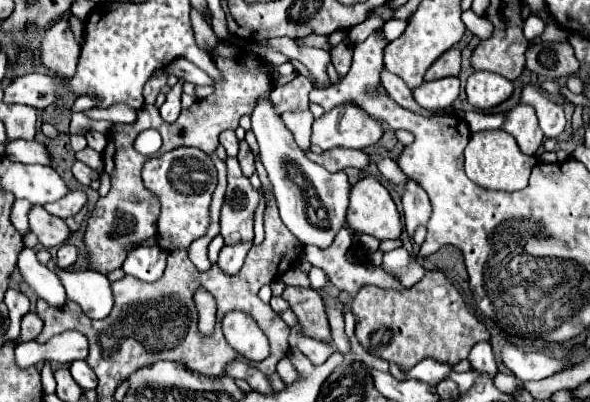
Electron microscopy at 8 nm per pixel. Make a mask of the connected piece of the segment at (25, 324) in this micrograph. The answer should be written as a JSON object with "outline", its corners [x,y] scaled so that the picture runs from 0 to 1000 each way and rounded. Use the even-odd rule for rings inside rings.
{"outline":[[[46,779],[36,799],[36,838],[32,848],[56,848],[73,818],[73,794],[63,779]]]}

